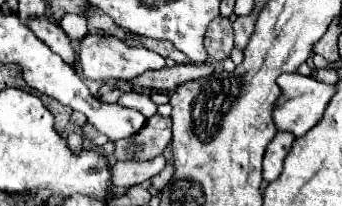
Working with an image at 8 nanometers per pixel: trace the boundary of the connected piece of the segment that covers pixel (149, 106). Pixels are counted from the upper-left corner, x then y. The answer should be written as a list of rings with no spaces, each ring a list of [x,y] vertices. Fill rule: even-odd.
[[[133,90],[133,92],[125,92],[125,94],[121,94],[119,104],[143,112],[147,118],[153,116],[153,114],[157,114],[157,104],[149,98],[147,92],[137,92],[137,90]]]

